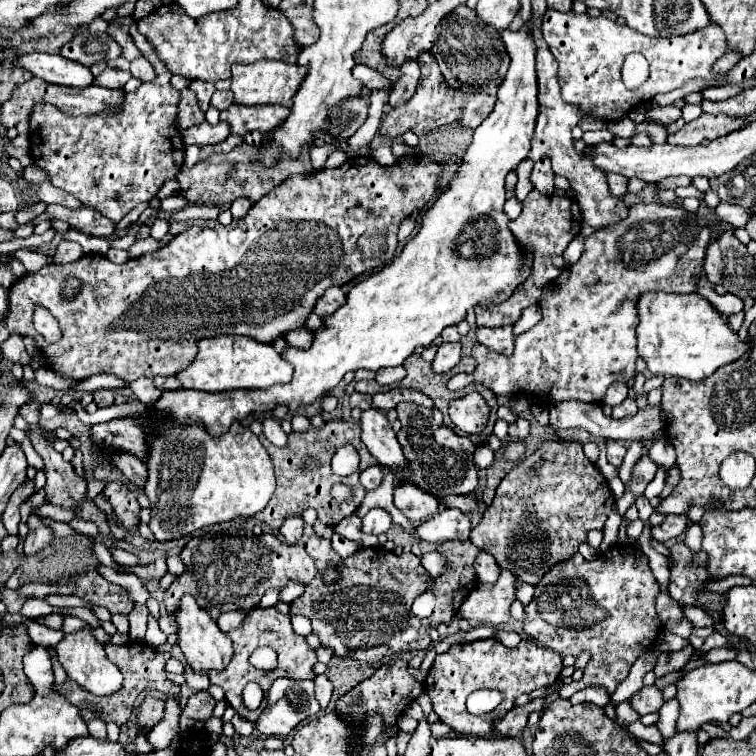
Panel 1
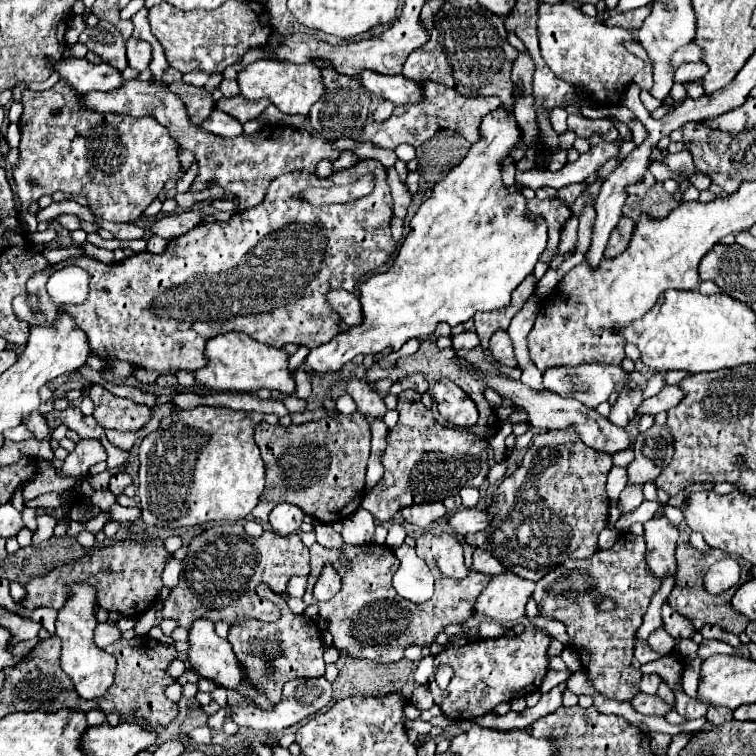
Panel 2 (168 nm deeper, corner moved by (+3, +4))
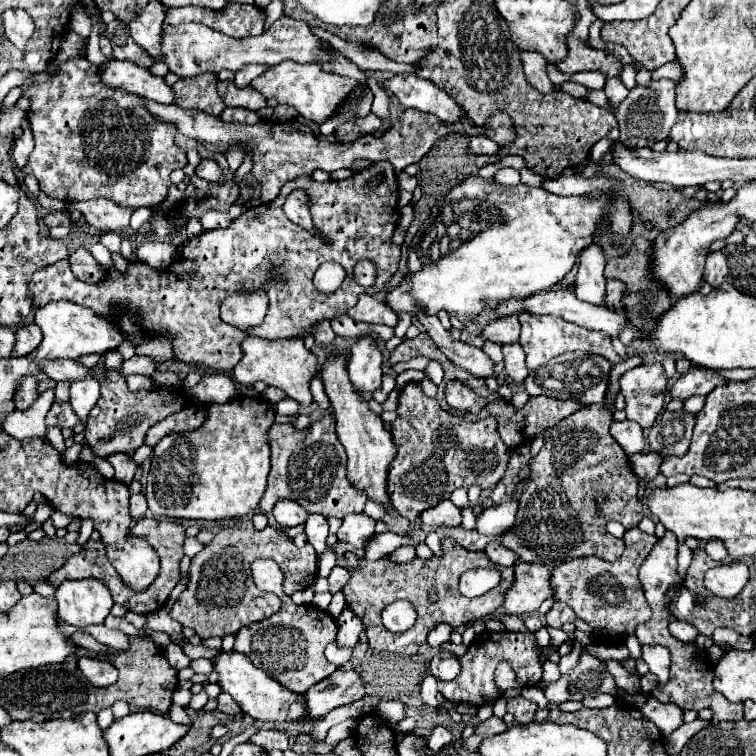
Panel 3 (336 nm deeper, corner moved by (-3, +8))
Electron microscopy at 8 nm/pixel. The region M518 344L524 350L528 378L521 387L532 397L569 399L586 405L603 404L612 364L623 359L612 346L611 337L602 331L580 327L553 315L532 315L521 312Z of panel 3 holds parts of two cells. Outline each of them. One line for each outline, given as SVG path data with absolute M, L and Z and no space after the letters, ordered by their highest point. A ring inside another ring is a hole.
M521 312L518 315L518 321L520 321L521 325L518 344L524 350L526 356L525 365L529 371L540 369L541 365L545 365L553 357L558 357L558 355L567 353L567 351L595 353L595 355L600 355L610 361L611 364L618 364L623 361L612 346L611 337L602 331L580 327L575 323L553 315L532 315L532 313Z
M567 351L553 357L540 369L529 371L521 387L532 397L546 396L551 399L569 399L586 405L603 404L612 364L600 355L585 351Z

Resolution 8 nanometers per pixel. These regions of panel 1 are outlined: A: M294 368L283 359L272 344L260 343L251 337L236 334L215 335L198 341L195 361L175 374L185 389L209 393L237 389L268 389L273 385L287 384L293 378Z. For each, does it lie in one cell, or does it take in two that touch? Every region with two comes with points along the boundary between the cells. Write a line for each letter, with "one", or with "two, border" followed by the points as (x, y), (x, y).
A: one

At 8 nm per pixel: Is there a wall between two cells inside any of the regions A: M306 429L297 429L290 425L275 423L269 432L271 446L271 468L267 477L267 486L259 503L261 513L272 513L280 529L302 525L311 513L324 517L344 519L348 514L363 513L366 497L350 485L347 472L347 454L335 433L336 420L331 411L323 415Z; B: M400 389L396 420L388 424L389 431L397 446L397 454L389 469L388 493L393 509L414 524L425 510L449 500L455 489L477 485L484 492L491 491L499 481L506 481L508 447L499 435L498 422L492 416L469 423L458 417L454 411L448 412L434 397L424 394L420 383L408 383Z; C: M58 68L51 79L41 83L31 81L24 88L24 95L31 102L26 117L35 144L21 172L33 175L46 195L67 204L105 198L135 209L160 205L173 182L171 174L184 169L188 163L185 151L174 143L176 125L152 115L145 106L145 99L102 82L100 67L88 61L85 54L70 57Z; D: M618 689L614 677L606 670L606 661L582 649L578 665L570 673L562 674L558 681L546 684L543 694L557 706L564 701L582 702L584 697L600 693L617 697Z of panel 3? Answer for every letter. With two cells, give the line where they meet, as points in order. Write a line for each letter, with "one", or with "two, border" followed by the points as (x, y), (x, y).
A: two, border (272, 512), (273, 505), (278, 500), (288, 498), (294, 500), (309, 513)
B: one
C: one
D: one

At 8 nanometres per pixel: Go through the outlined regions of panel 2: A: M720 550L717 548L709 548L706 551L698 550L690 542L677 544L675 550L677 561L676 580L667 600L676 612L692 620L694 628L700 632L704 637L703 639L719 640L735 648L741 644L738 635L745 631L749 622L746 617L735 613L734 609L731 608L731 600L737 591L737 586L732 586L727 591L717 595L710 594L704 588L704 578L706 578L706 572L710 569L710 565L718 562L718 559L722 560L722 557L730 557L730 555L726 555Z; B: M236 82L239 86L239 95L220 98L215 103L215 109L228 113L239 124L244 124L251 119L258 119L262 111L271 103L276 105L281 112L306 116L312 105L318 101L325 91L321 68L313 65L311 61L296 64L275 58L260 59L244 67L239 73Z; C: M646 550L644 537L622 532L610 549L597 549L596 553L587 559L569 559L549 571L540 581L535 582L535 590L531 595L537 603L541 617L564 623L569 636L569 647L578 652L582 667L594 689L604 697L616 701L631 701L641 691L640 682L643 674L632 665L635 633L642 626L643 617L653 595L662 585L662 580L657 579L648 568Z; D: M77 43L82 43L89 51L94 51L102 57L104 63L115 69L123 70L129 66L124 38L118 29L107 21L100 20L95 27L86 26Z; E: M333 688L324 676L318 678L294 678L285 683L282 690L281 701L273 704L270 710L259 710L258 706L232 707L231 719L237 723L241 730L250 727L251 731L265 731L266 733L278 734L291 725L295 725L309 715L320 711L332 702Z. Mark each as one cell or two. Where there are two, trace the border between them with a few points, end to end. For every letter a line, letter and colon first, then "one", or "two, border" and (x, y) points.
A: two, border (698, 630), (708, 623), (733, 632), (737, 636)
B: two, border (239, 94), (241, 93), (246, 98), (252, 100), (265, 97), (271, 102)
C: one
D: one
E: one

